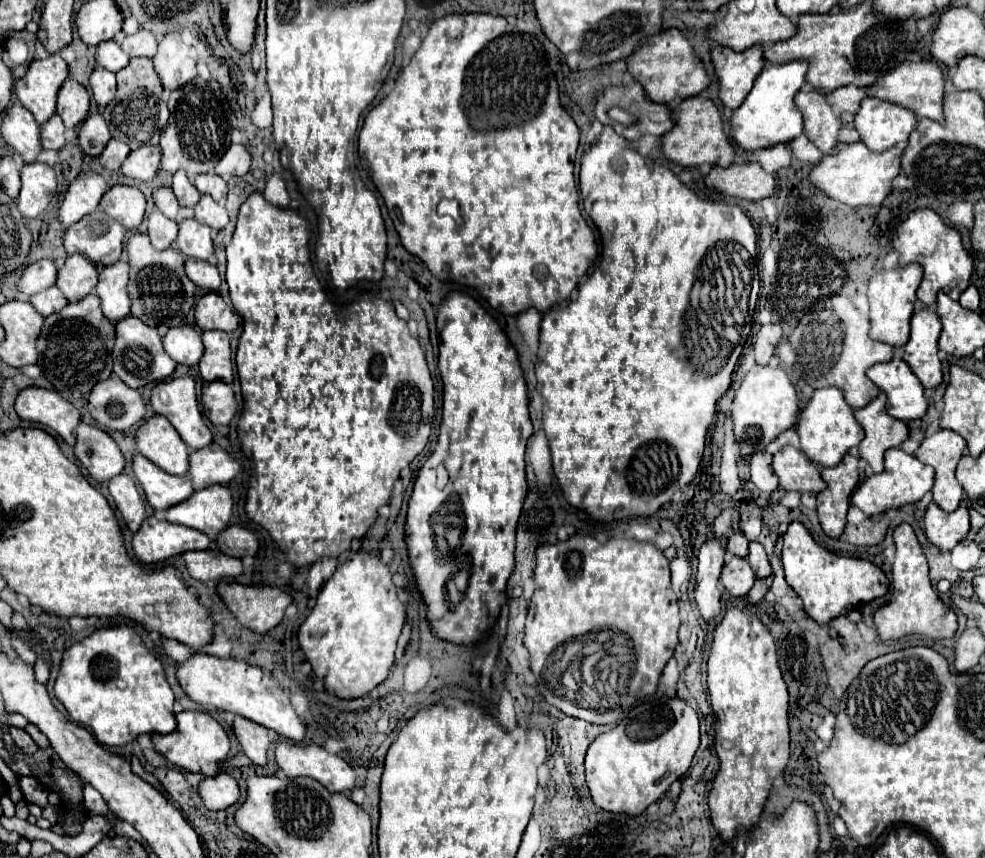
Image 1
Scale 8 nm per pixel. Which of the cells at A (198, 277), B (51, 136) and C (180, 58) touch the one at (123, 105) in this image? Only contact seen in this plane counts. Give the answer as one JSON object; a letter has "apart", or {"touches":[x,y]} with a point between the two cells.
{"A":"apart","B":"apart","C":{"touches":[158,75]}}

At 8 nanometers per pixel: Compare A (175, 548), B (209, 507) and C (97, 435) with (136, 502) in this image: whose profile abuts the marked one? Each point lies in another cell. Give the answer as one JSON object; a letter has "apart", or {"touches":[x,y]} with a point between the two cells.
{"A":{"touches":[140,525]},"B":"apart","C":{"touches":[115,476]}}

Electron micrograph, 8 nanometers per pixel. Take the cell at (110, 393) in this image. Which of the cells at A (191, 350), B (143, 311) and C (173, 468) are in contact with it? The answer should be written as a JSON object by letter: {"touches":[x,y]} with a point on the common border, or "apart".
{"A":"apart","B":"apart","C":{"touches":[142,422]}}

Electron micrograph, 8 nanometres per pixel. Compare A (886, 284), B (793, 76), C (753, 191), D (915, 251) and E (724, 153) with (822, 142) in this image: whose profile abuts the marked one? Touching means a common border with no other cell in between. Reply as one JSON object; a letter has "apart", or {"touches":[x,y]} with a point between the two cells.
{"A":"apart","B":{"touches":[797,106]},"C":"apart","D":"apart","E":"apart"}

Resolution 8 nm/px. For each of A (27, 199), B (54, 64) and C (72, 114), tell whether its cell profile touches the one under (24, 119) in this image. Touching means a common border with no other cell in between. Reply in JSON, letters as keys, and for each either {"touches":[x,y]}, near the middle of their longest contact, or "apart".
{"A":{"touches":[29,162]},"B":{"touches":[29,110]},"C":"apart"}

